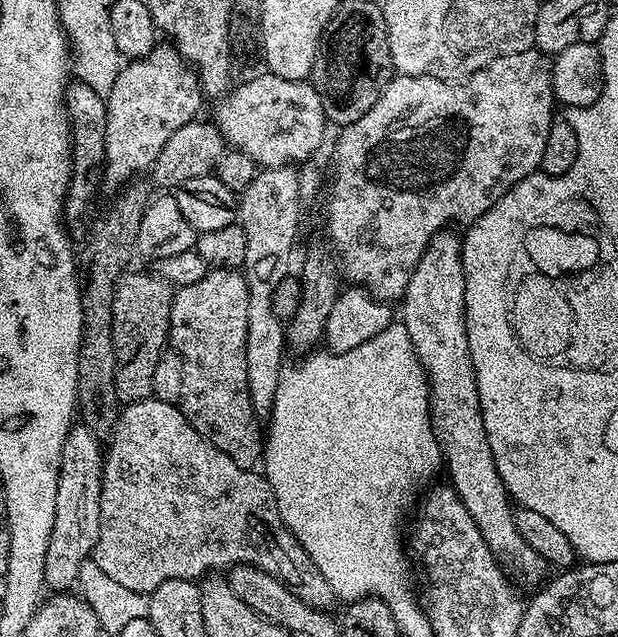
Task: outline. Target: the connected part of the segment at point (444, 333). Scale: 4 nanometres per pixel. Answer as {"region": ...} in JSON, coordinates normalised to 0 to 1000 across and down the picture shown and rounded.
{"region":[[[730,358],[712,361],[699,370],[689,394],[683,394],[683,407],[676,407],[676,419],[670,419],[670,432],[663,432],[663,444],[650,468],[650,509],[663,526],[673,562],[693,590],[699,675],[712,691],[715,724],[722,743],[725,736],[731,766],[754,802],[761,802],[796,870],[825,893],[828,887],[827,898],[843,900],[851,917],[867,922],[882,911],[883,885],[833,827],[828,813],[832,788],[806,746],[799,708],[793,708],[786,664],[777,651],[773,601],[751,499],[751,380],[743,364],[731,364],[738,363]]]}

